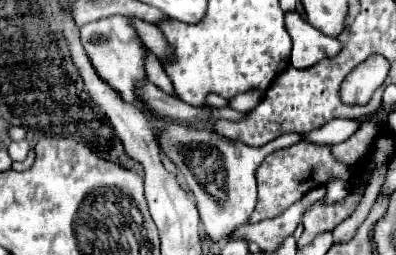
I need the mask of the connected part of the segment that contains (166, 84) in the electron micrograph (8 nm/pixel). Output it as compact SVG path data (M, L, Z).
M150 51L146 57L146 73L148 73L148 81L152 81L154 85L160 85L160 89L166 91L168 95L174 95L174 89L172 89L172 83L168 81L168 75L164 73L160 61Z

